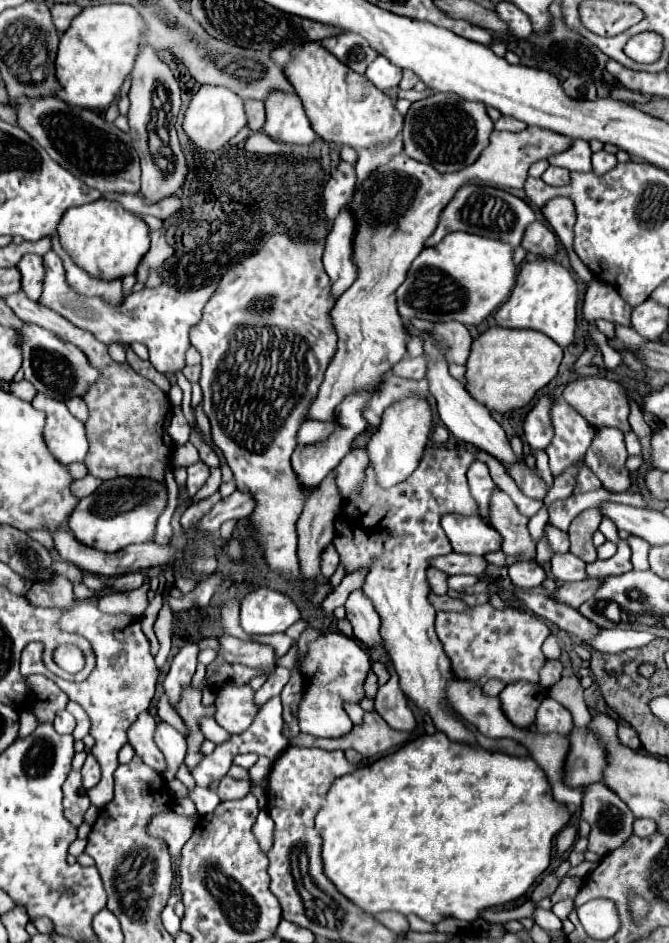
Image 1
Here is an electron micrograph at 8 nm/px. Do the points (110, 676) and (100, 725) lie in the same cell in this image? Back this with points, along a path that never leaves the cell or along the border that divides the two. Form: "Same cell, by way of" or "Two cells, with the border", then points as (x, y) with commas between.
Same cell, by way of (102, 695), (103, 724)

